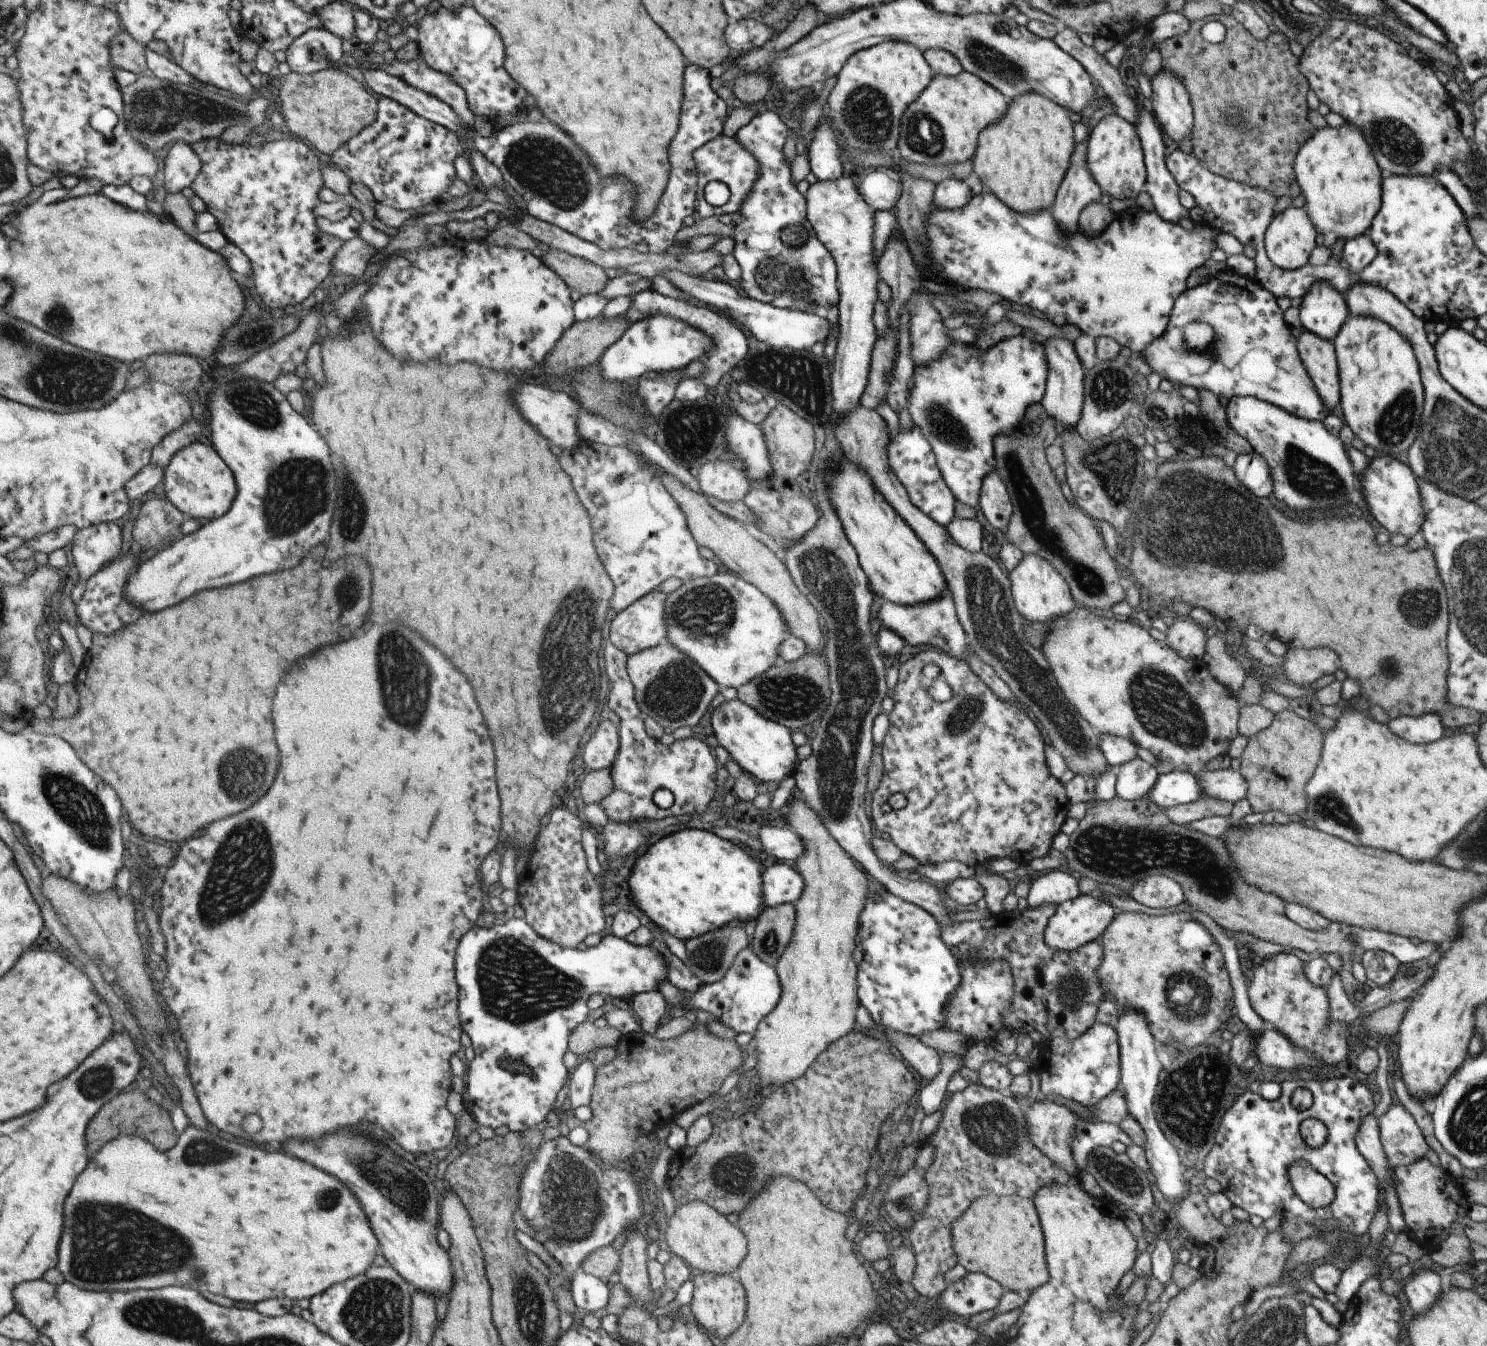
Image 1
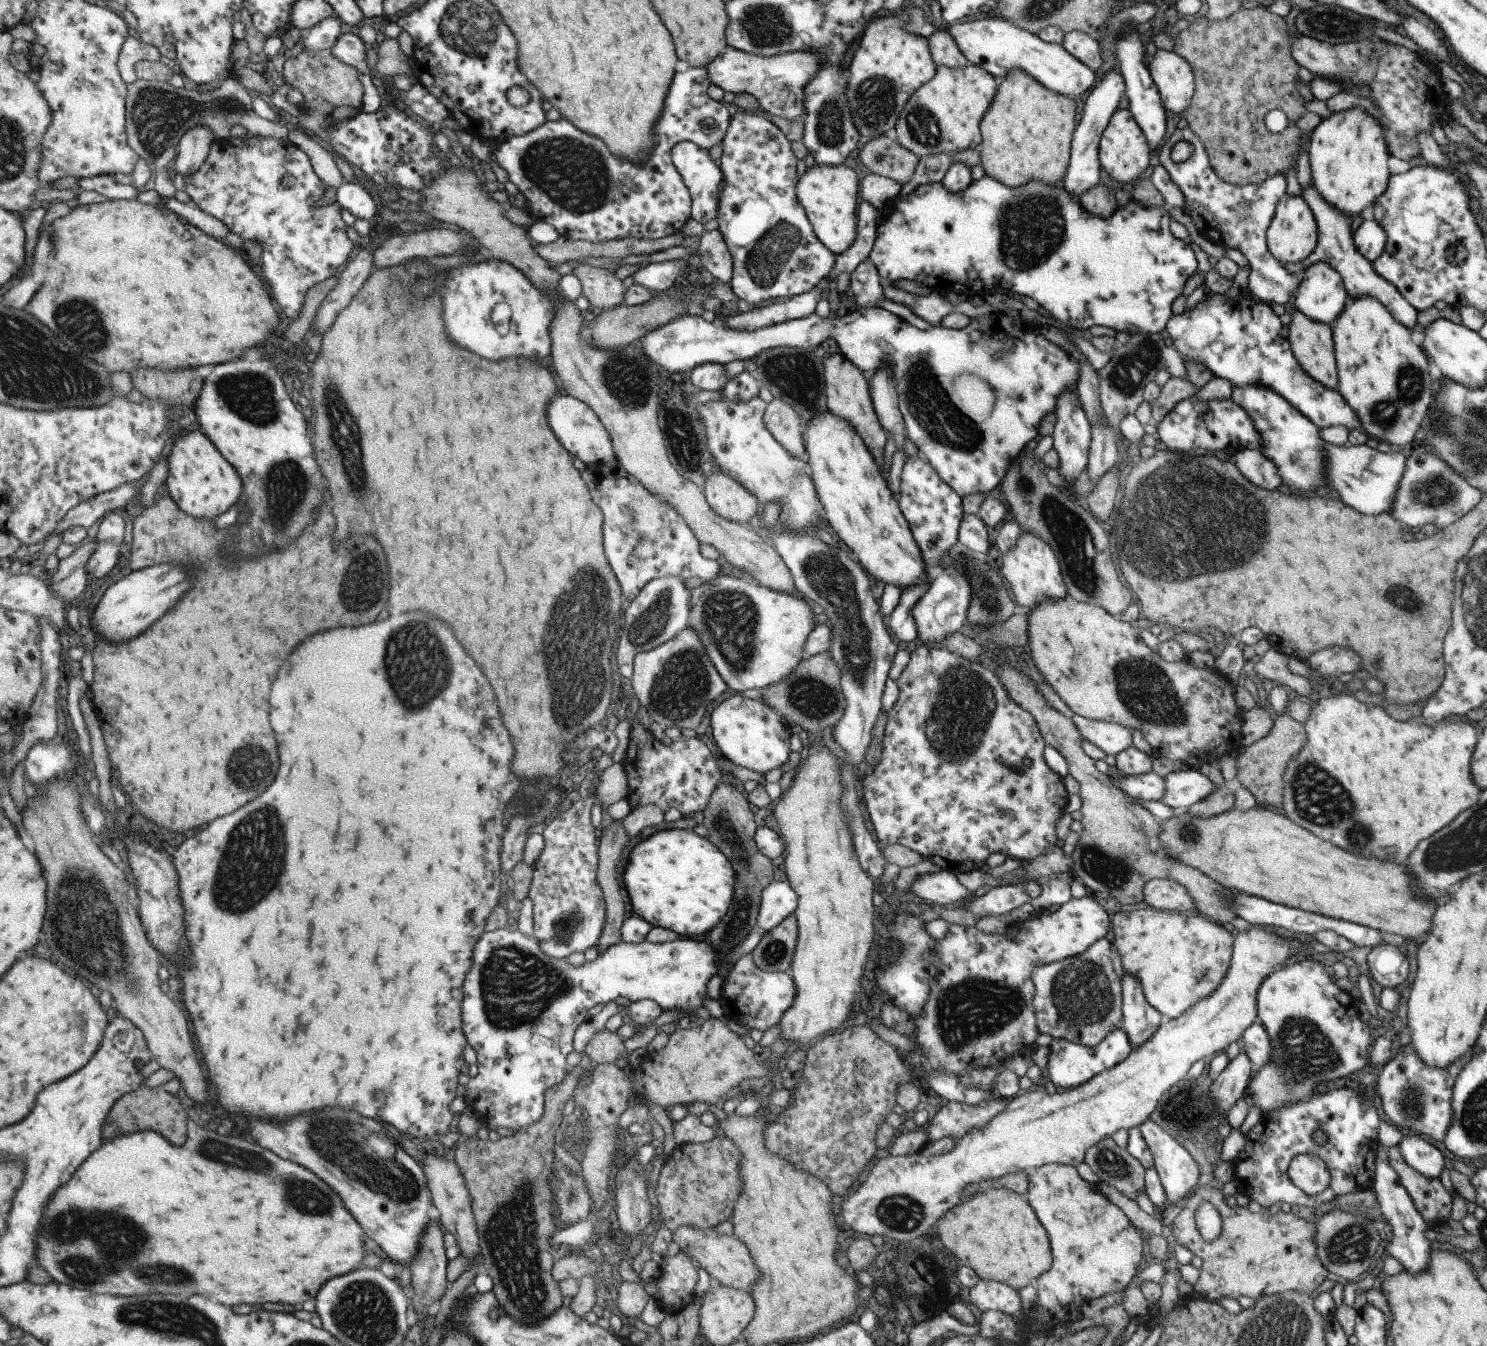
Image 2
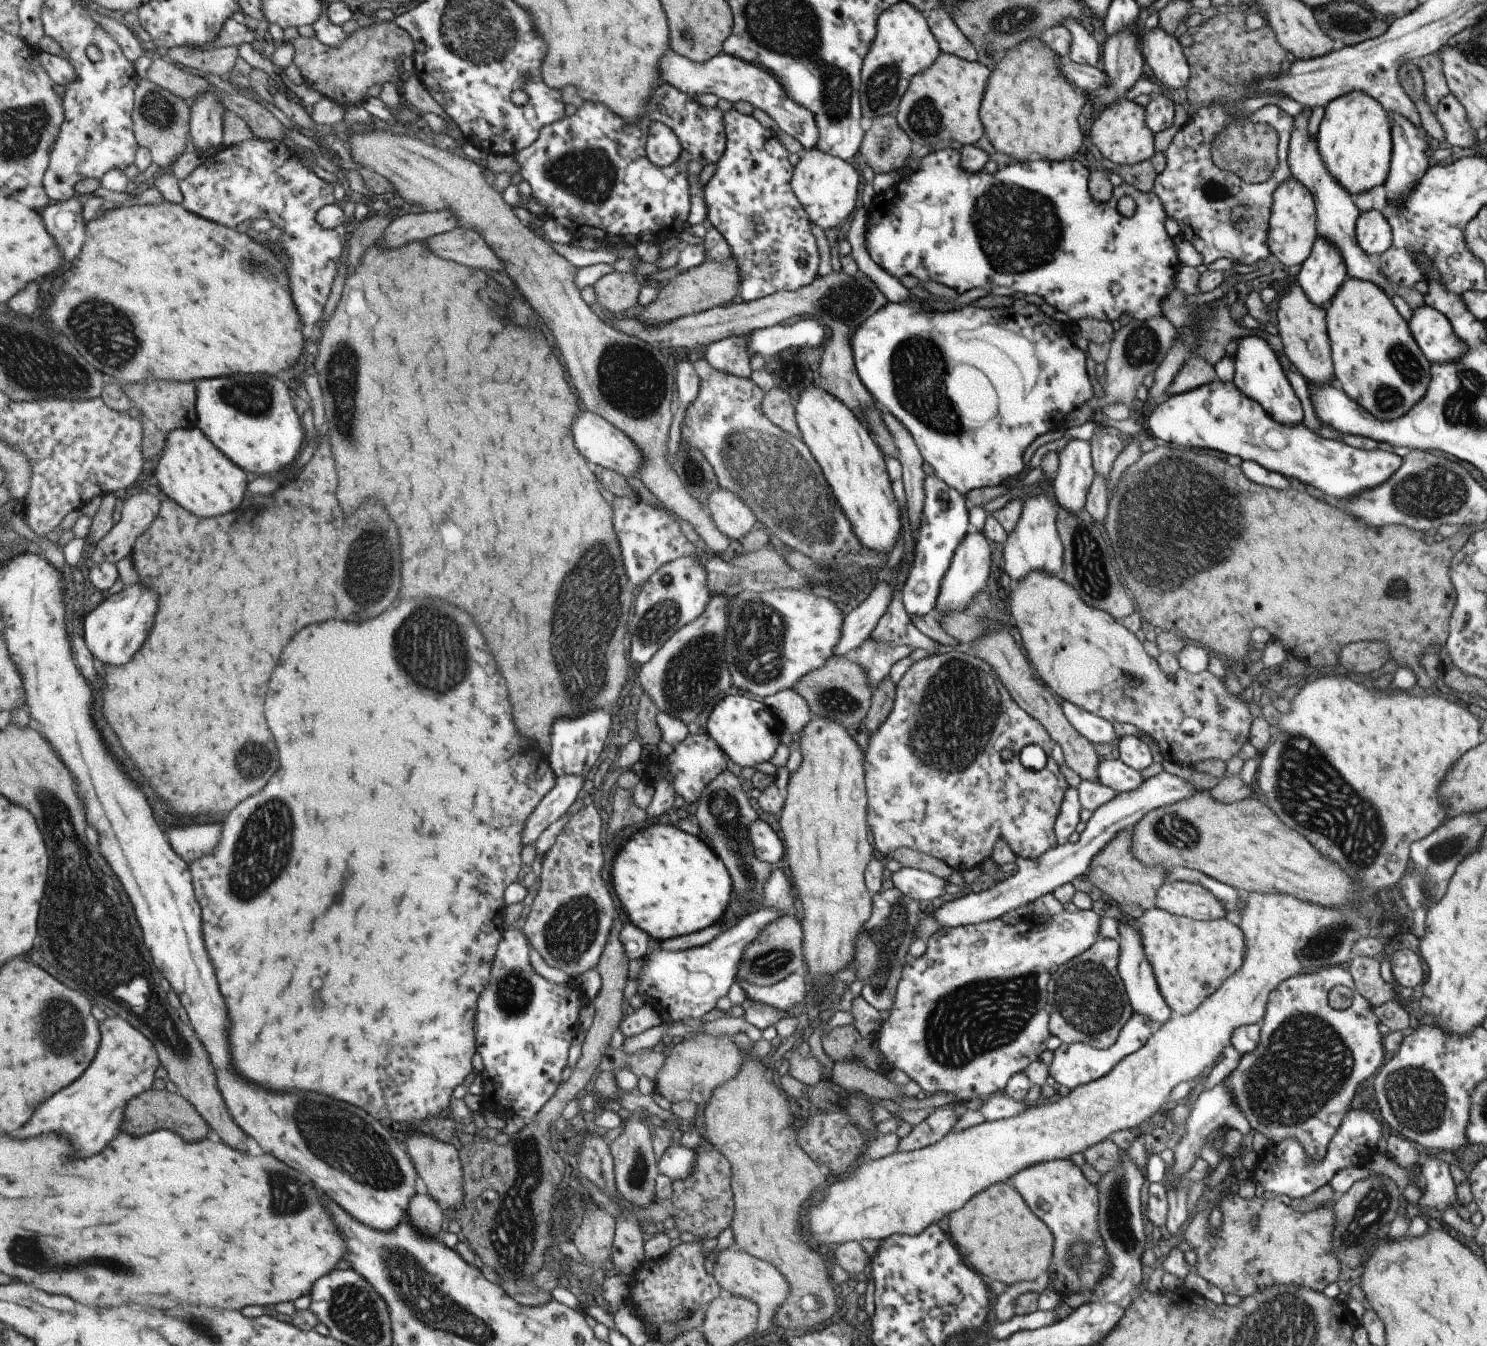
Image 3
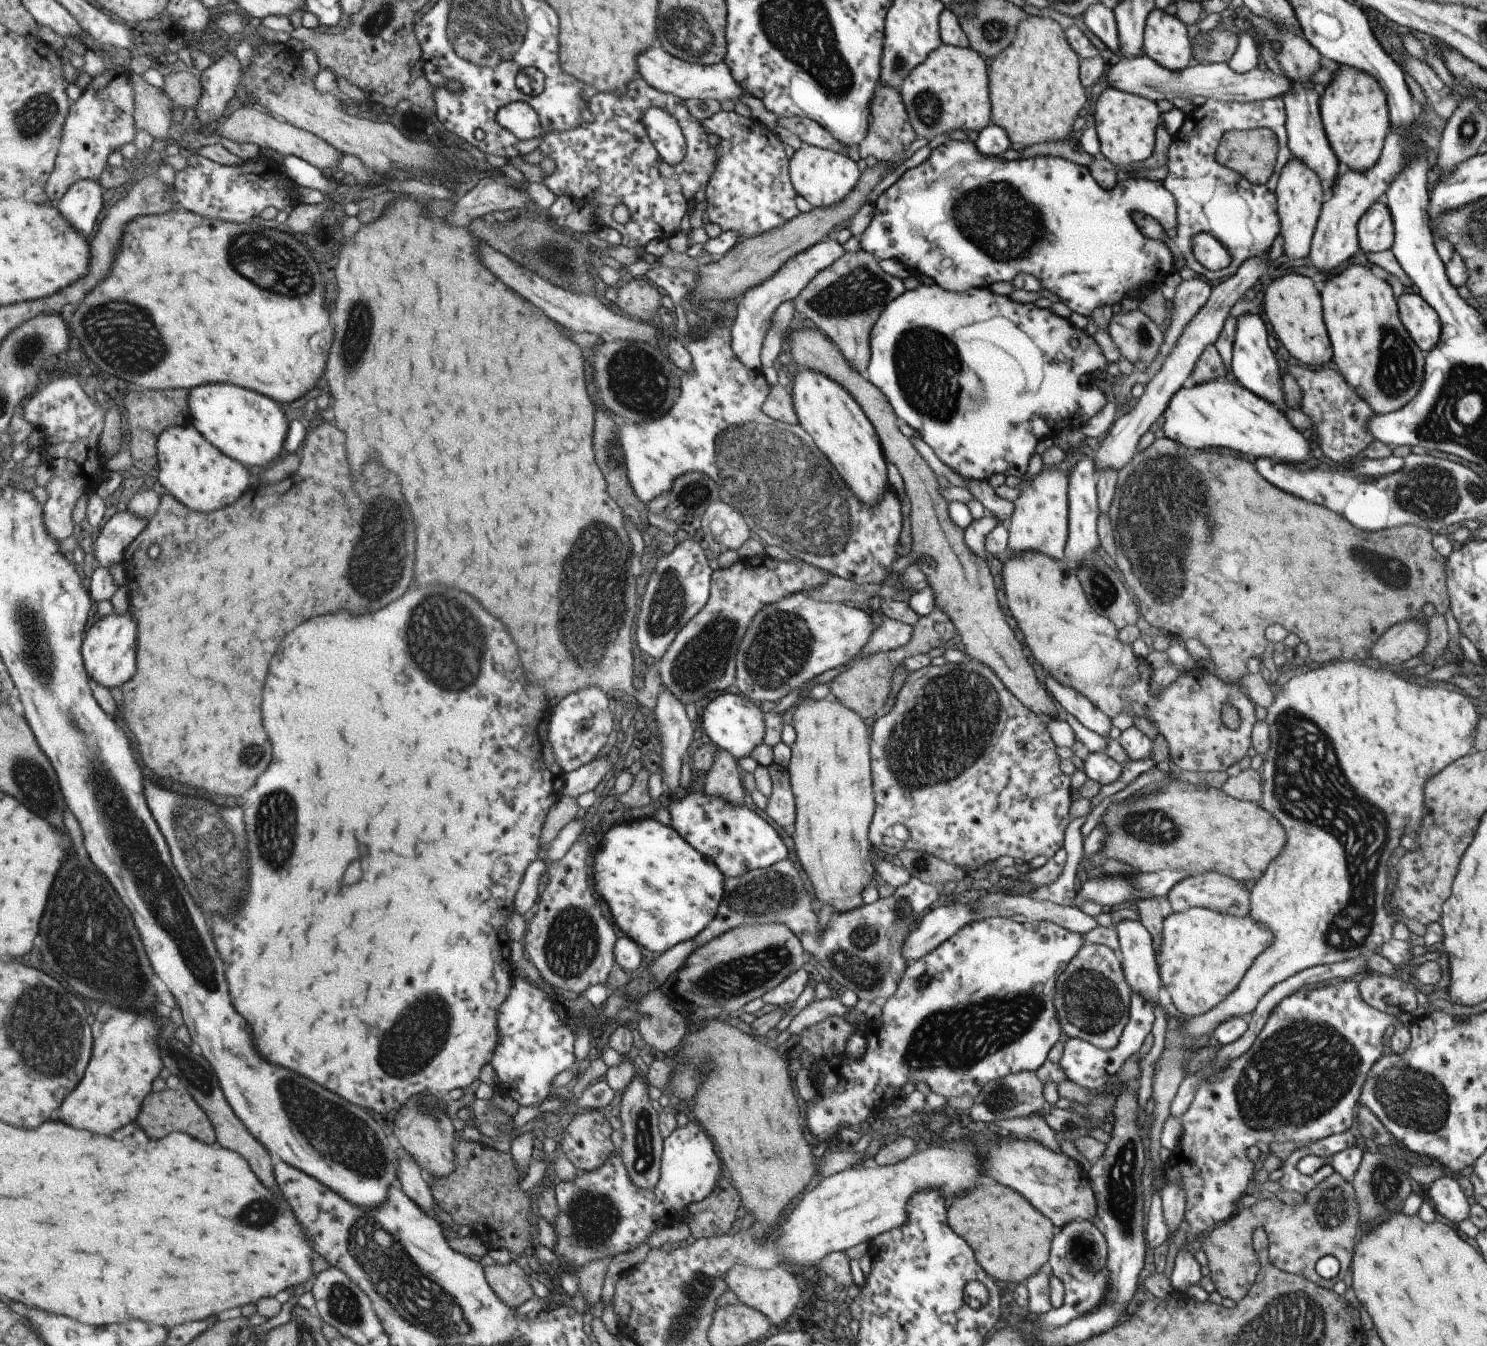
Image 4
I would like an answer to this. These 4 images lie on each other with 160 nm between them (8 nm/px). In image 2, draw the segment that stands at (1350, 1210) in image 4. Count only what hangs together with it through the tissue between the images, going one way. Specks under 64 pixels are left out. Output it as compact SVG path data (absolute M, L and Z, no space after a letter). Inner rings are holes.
M1220 1187L1195 1188L1180 1204L1181 1212L1170 1221L1174 1240L1201 1258L1193 1296L1216 1302L1224 1296L1248 1296L1255 1300L1285 1291L1311 1294L1326 1279L1328 1270L1316 1254L1316 1223L1297 1217L1293 1211L1270 1214L1261 1209L1255 1213L1248 1207L1227 1206L1223 1198ZM1203 1203L1211 1205L1222 1222L1217 1238L1209 1242L1201 1238L1194 1223L1196 1210Z

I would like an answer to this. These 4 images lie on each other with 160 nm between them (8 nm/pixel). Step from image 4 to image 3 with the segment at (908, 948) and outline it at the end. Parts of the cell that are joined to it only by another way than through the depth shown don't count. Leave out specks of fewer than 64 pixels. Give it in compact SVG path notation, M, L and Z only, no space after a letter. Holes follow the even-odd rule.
M1161 771L1155 776L1143 780L1143 782L1134 790L1129 792L1116 793L1116 795L1107 802L1104 802L1092 811L1091 817L1086 821L1084 829L1079 835L1076 843L1065 843L1064 845L1056 845L1051 850L1045 851L1043 854L1034 859L1024 859L1016 857L1014 860L1018 870L1013 872L1008 878L994 883L986 891L969 892L960 898L938 904L932 913L932 918L940 926L939 928L953 928L965 925L974 925L983 921L998 919L1005 912L1033 902L1036 898L1045 896L1055 890L1058 886L1066 882L1071 882L1073 878L1085 874L1089 868L1093 857L1119 832L1132 827L1146 812L1157 807L1172 805L1174 802L1186 798L1193 791L1199 791L1191 787L1189 783L1182 781L1178 776L1170 775L1168 772Z

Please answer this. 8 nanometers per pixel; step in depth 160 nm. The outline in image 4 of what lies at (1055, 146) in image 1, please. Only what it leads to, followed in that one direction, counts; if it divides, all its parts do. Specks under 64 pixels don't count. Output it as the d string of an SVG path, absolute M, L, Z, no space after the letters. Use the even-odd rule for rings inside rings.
M1046 13L1040 16L1029 15L1019 21L1009 46L987 61L991 124L1000 126L1013 144L1024 144L1027 147L1069 139L1073 135L1069 133L1071 125L1085 102L1084 88L1078 77L1079 63L1080 58L1069 46L1064 30Z

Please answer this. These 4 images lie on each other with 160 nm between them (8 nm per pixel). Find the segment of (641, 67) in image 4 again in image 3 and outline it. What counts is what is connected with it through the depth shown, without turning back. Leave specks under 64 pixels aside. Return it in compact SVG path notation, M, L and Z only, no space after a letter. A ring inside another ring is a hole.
M722 50L704 63L696 63L669 52L667 56L663 56L663 60L659 60L657 70L657 78L687 96L695 97L704 94L725 99L733 104L739 101L748 102L754 108L766 112L775 120L778 129L789 134L791 138L795 138L803 150L806 151L816 146L818 130L813 115L807 109L795 106L778 85L776 78L758 66L747 64L745 61L725 54Z

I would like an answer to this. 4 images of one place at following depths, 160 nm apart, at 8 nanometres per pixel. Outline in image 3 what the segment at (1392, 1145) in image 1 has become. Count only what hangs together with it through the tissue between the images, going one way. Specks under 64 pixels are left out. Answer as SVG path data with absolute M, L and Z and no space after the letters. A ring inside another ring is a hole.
M1422 1158L1419 1163L1424 1189L1418 1199L1418 1205L1435 1208L1441 1213L1446 1208L1453 1208L1463 1220L1469 1221L1470 1213L1467 1208L1457 1202L1456 1184L1452 1181L1448 1164L1435 1158Z

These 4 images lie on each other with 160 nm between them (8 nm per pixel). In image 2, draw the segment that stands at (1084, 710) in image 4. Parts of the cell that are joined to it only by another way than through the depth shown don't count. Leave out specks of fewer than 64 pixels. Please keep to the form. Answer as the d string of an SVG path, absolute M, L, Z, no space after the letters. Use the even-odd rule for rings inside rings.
M1076 714L1070 719L1082 738L1100 748L1105 755L1115 756L1131 745L1131 730L1120 724L1086 719Z

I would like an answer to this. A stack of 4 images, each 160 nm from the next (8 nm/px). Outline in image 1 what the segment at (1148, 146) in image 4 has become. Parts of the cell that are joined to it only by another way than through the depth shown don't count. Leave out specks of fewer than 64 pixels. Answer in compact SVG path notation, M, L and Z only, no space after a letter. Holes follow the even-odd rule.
M1117 113L1103 116L1090 130L1086 144L1086 163L1100 192L1106 192L1111 198L1135 199L1144 188L1146 168L1139 137L1135 127Z

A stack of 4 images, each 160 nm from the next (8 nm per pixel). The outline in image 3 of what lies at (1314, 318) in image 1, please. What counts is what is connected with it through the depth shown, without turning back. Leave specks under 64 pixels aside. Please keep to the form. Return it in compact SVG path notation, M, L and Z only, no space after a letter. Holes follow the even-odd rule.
M1317 235L1295 280L1313 304L1325 307L1346 277L1346 266L1338 248Z

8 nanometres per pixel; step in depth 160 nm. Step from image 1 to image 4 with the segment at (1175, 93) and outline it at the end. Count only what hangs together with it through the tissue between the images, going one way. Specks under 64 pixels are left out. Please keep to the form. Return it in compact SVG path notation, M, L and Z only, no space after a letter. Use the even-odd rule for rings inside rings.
M1154 8L1147 15L1142 32L1142 53L1169 71L1184 69L1191 63L1189 35L1192 28L1175 15Z

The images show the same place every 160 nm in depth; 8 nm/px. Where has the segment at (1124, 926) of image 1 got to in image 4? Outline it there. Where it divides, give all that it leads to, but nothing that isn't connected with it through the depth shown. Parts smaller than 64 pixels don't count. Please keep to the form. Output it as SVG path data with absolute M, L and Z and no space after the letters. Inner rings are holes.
M1201 907L1171 913L1162 920L1158 975L1179 1014L1194 1017L1211 1010L1234 991L1251 963L1272 943L1273 933L1249 915L1231 916Z

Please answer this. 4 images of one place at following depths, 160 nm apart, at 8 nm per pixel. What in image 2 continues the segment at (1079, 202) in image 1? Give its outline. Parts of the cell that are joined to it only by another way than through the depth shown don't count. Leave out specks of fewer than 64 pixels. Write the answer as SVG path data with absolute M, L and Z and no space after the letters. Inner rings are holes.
M1116 65L1102 74L1099 84L1091 88L1081 106L1081 118L1072 132L1068 165L1060 182L1061 187L1070 195L1079 198L1082 192L1101 182L1099 180L1098 140L1103 129L1108 125L1110 116L1117 110L1121 96L1124 96L1124 80Z

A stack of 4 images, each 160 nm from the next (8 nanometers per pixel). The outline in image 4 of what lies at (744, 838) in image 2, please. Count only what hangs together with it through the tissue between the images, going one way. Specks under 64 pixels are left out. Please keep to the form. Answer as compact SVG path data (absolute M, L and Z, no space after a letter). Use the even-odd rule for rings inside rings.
M717 747L705 774L702 792L706 795L721 795L728 803L743 805L742 779L737 766L732 754Z

